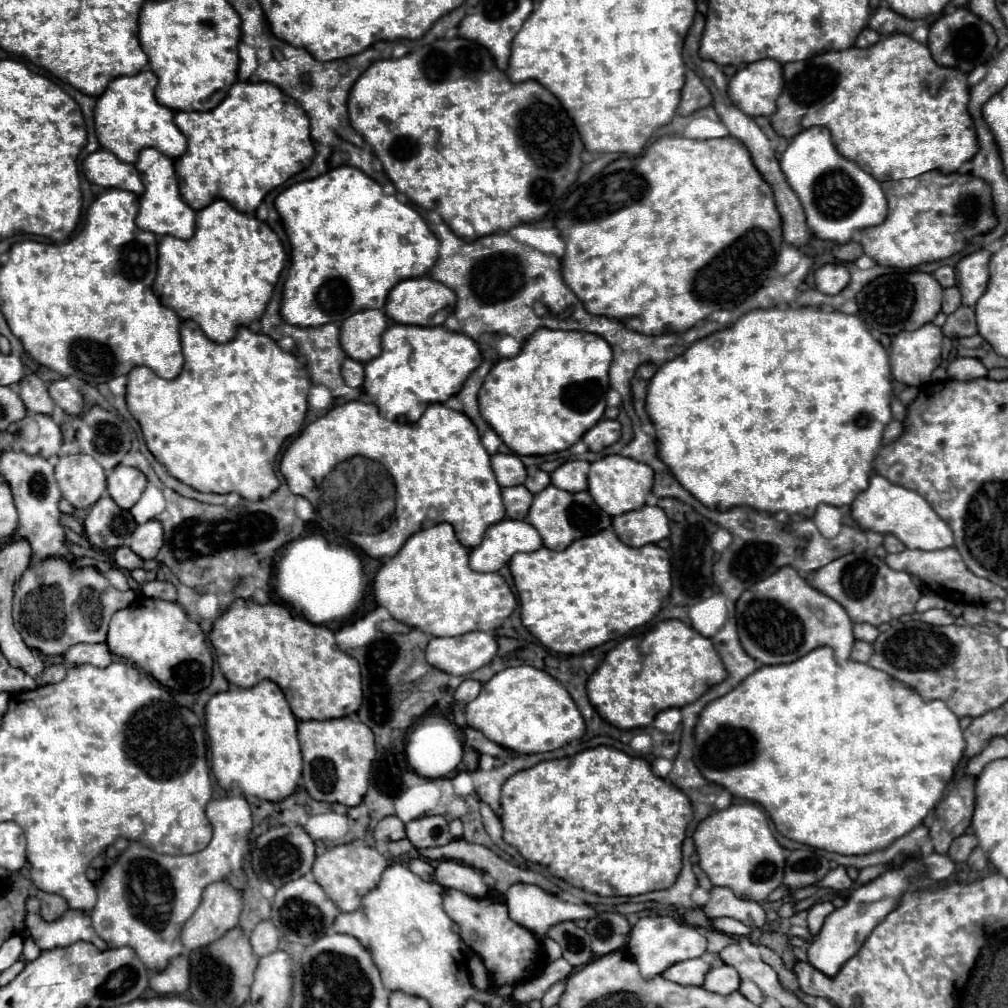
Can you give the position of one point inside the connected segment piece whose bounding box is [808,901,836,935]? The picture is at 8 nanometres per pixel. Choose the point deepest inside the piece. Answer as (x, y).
(820, 911)

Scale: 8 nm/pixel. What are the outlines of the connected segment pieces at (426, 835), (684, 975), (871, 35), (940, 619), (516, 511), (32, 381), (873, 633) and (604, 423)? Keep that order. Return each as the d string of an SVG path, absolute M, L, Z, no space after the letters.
M440 815L434 817L418 817L410 823L406 823L406 837L416 849L426 847L440 847L450 841L448 821Z
M688 959L688 961L680 961L668 967L662 973L662 977L674 983L680 983L680 985L702 985L708 969L710 965L704 963L702 959Z
M864 29L860 35L858 35L858 39L856 39L856 45L858 47L870 47L872 43L876 43L880 39L880 35L874 31L874 29Z
M928 609L920 615L920 619L928 625L952 625L954 617L946 609Z
M524 485L502 489L502 501L506 507L506 515L510 519L526 519L532 499L534 499L534 495Z
M34 373L26 375L18 383L16 389L18 389L18 395L20 395L26 411L30 411L30 413L46 413L46 415L52 413L54 401L50 399L48 387L40 377L36 377Z
M858 623L858 625L854 625L854 637L860 641L872 643L878 637L878 629L868 625L868 623Z
M600 419L600 423L596 423L590 431L584 433L582 441L590 451L602 451L604 447L616 443L620 437L620 423L612 421L612 419Z

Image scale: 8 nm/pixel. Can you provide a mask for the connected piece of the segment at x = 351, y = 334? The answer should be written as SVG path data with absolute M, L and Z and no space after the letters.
M380 309L358 311L344 319L340 327L340 345L350 359L368 363L380 355L380 337L388 327L388 317Z

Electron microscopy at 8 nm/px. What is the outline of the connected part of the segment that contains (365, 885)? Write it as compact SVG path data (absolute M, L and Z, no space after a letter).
M348 843L348 845L336 845L318 855L312 867L312 875L316 883L324 887L324 893L338 905L340 911L356 911L360 907L360 899L378 885L380 875L384 873L386 867L388 867L386 857L374 847Z

